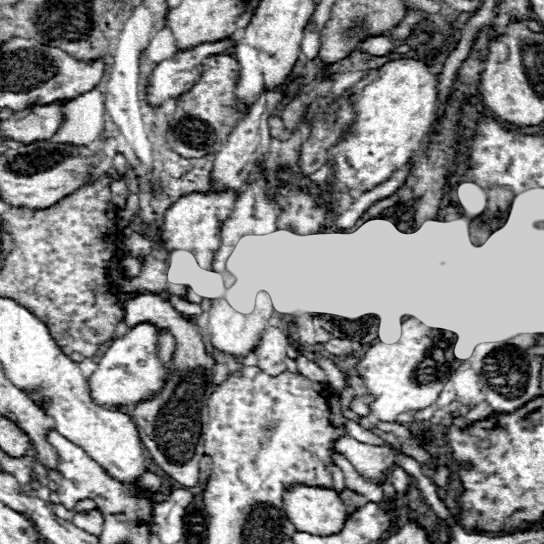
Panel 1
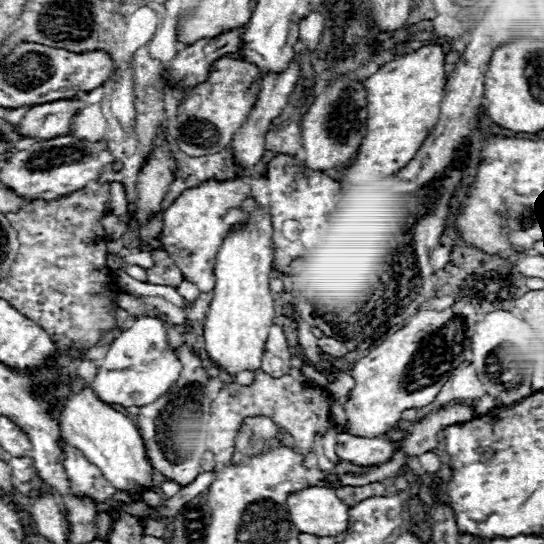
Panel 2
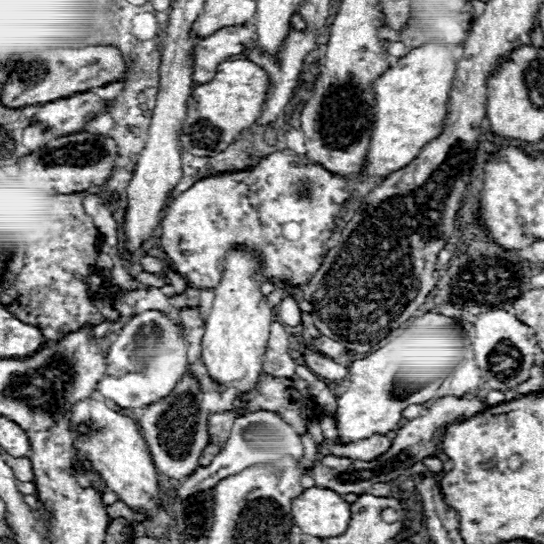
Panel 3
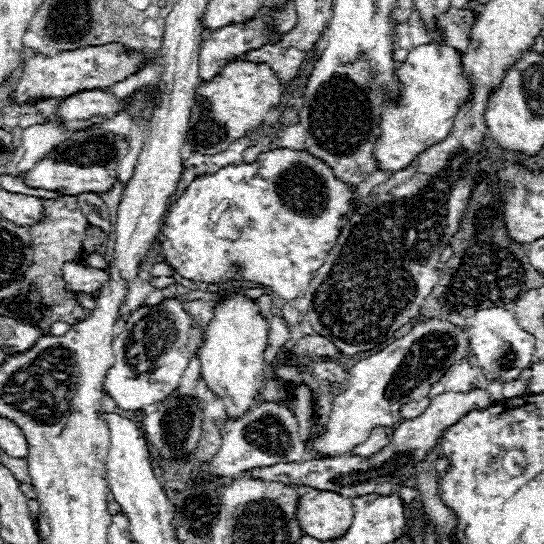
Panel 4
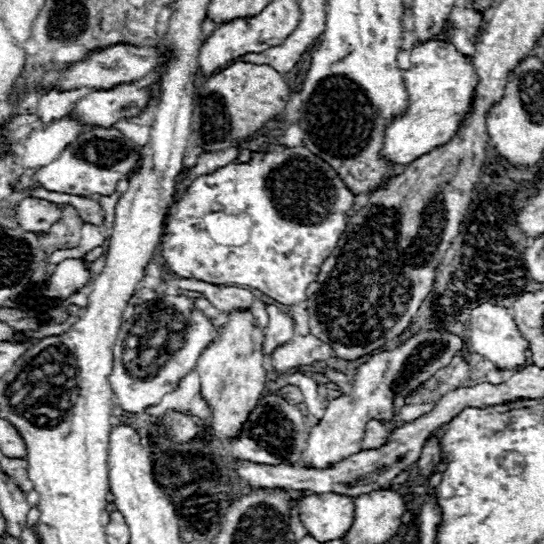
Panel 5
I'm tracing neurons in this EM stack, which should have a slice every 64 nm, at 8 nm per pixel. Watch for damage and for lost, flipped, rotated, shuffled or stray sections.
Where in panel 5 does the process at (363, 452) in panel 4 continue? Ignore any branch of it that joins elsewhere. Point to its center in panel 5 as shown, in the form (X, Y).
(377, 435)

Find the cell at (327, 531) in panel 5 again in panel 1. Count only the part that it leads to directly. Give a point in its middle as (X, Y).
(314, 510)

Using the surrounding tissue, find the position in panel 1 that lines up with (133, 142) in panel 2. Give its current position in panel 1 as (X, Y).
(133, 142)

